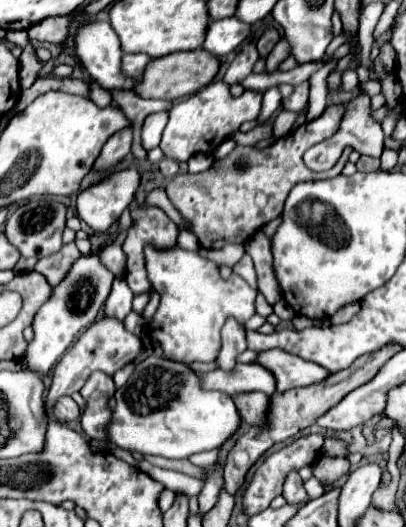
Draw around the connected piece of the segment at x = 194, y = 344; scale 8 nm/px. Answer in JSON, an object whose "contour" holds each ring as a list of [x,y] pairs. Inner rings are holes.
{"contour":[[[146,245],[144,261],[148,281],[160,295],[160,307],[150,323],[150,335],[162,343],[164,355],[174,361],[216,361],[220,351],[220,329],[226,317],[236,317],[240,323],[246,323],[246,319],[254,315],[256,291],[234,273],[224,281],[214,261],[178,245],[168,249]]]}

